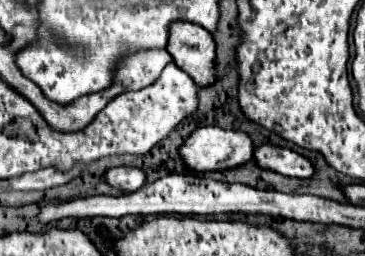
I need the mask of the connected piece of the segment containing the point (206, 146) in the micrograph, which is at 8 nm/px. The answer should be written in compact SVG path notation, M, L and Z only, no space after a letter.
M200 127L182 143L178 153L190 171L206 173L206 171L222 171L222 169L244 165L246 161L252 159L254 145L250 137L242 131L226 131L220 127Z

